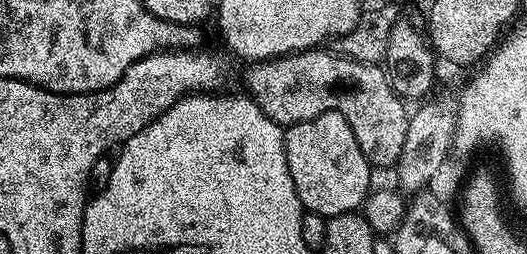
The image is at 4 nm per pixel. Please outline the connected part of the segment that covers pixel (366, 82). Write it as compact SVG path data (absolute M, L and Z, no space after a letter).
M325 48L302 50L287 54L283 58L271 58L268 62L250 65L248 97L257 102L261 111L273 122L278 122L282 128L294 126L296 122L303 120L311 120L315 116L323 116L323 112L339 112L343 120L351 124L351 132L355 132L355 140L359 140L359 148L363 148L363 156L370 167L396 167L403 152L403 144L407 144L410 111L405 110L406 103L391 88L389 77L380 65L357 62L340 53L328 54L327 51Z

